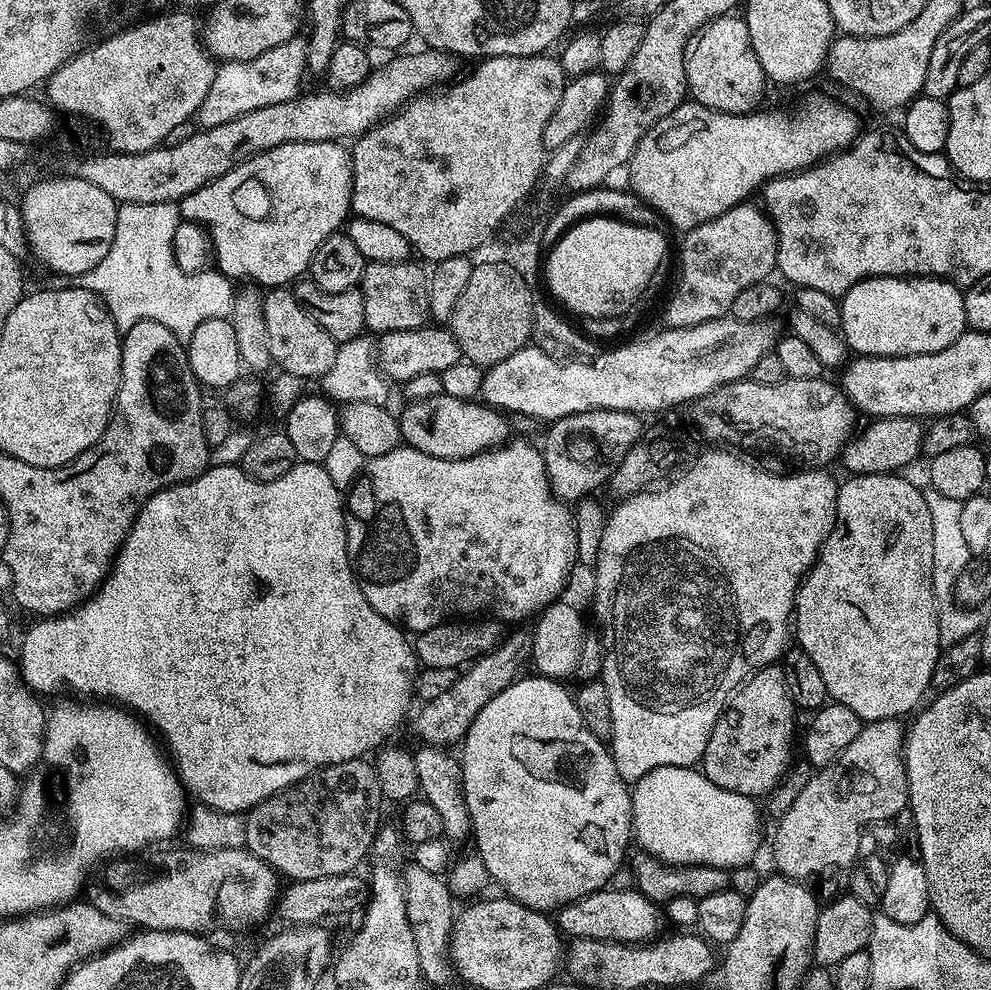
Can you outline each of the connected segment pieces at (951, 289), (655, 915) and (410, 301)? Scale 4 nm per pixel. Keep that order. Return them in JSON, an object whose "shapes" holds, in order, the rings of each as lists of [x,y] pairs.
{"shapes":[[[[874,276],[853,286],[840,300],[839,331],[849,349],[860,356],[917,356],[942,350],[966,331],[964,292],[939,278]]],[[[601,890],[570,902],[555,913],[554,923],[565,937],[577,940],[612,940],[616,944],[633,946],[651,941],[662,924],[662,912],[655,900],[646,898],[638,890],[608,892]]],[[[368,262],[359,282],[364,311],[364,327],[369,333],[383,334],[394,330],[423,328],[429,319],[428,276],[419,263]]]]}

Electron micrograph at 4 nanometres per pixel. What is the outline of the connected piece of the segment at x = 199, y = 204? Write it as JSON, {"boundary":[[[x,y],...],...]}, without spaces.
{"boundary":[[[319,140],[318,142],[306,142],[305,144],[283,144],[277,148],[271,148],[268,152],[259,152],[236,164],[222,178],[202,186],[194,194],[184,197],[179,201],[178,211],[185,221],[203,224],[208,230],[208,236],[212,239],[212,250],[214,253],[214,264],[219,271],[229,278],[236,276],[249,276],[251,283],[263,286],[265,289],[278,288],[291,285],[301,279],[309,271],[314,254],[330,234],[341,231],[345,227],[350,216],[352,206],[352,153],[343,143],[334,140]]]}

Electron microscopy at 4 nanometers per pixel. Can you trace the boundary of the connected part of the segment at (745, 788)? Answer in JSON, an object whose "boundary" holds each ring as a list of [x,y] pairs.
{"boundary":[[[779,663],[769,664],[753,672],[735,692],[732,693],[724,713],[718,718],[714,730],[710,734],[710,742],[706,742],[706,750],[702,761],[702,771],[714,786],[722,786],[722,790],[730,790],[734,794],[761,798],[772,792],[780,784],[788,763],[792,760],[792,735],[796,732],[796,715],[798,709],[792,703],[784,669]]]}

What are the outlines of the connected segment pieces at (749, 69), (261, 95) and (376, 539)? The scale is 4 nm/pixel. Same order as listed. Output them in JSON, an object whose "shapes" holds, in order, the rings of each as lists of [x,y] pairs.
{"shapes":[[[[718,16],[700,29],[684,61],[684,79],[691,99],[707,108],[742,116],[761,107],[766,77],[743,18]]],[[[293,38],[282,42],[282,46],[274,46],[274,50],[266,50],[266,54],[258,54],[258,58],[249,60],[230,60],[221,63],[214,74],[214,82],[206,94],[198,113],[200,128],[222,126],[222,122],[230,122],[250,110],[262,110],[262,106],[274,106],[278,102],[294,100],[301,95],[300,83],[306,77],[308,67],[308,46],[303,39]]],[[[509,439],[498,448],[490,448],[470,458],[451,460],[450,458],[434,458],[430,454],[422,454],[422,450],[399,446],[386,454],[369,459],[366,464],[368,488],[372,491],[372,500],[361,506],[364,516],[349,515],[346,520],[348,530],[348,558],[352,562],[352,572],[356,575],[362,594],[366,594],[366,602],[378,610],[387,620],[412,634],[430,630],[434,626],[451,621],[453,618],[476,618],[479,612],[493,612],[500,620],[528,620],[544,611],[549,604],[561,599],[560,591],[568,580],[576,558],[576,522],[571,507],[560,497],[555,496],[548,481],[548,471],[544,465],[544,453],[539,447],[527,444],[524,440]]]]}

